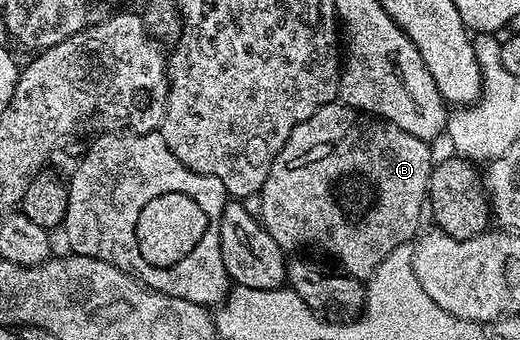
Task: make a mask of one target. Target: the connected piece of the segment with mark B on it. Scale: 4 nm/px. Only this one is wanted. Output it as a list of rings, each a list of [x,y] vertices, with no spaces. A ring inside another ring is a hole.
[[[345,103],[322,105],[311,117],[304,119],[304,123],[300,123],[294,128],[292,135],[286,140],[284,147],[278,152],[268,171],[268,179],[260,194],[262,226],[266,228],[268,235],[272,235],[272,239],[276,239],[276,243],[283,251],[298,249],[301,245],[323,245],[346,268],[343,270],[349,276],[368,279],[376,271],[376,267],[380,267],[380,263],[384,263],[384,259],[388,259],[388,255],[392,255],[392,251],[396,247],[407,244],[411,240],[409,237],[413,238],[419,232],[418,224],[422,221],[422,213],[424,217],[424,206],[427,204],[430,192],[430,170],[436,164],[435,158],[430,158],[430,148],[431,146],[427,142],[422,141],[416,135],[408,135],[408,131],[396,127],[392,122],[353,109],[351,105]]]

